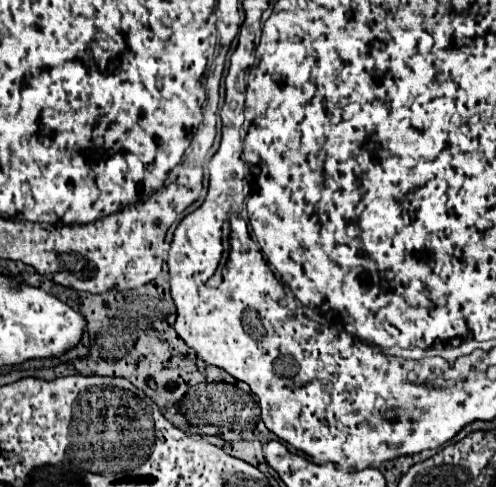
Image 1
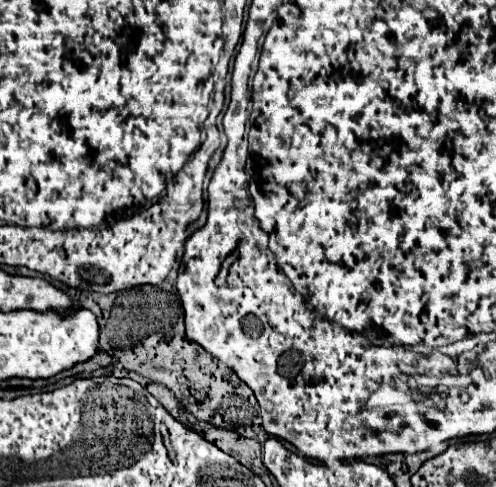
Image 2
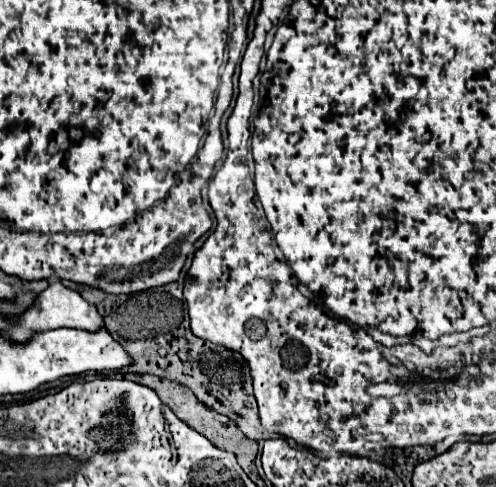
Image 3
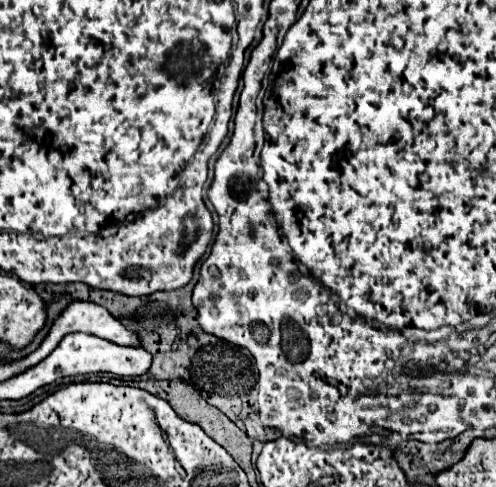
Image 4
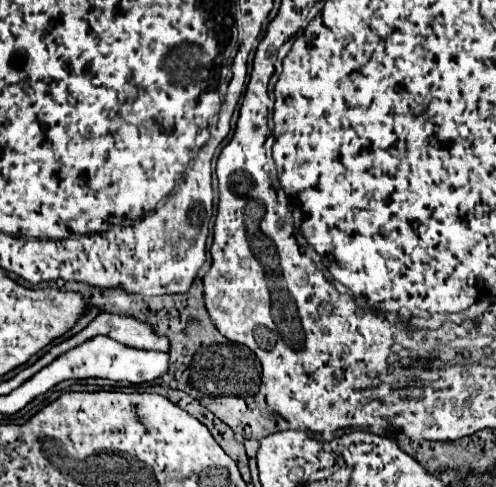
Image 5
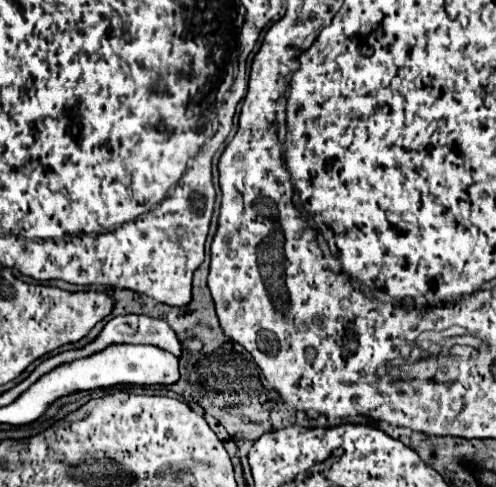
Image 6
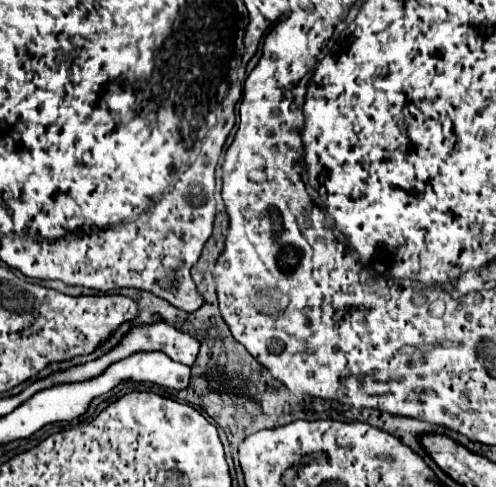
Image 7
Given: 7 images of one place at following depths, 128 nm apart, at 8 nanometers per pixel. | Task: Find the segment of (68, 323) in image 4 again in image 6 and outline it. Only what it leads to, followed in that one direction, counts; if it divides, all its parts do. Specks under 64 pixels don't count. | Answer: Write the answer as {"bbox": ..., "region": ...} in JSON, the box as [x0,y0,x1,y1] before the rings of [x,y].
{"bbox":[40,314,182,372],"region":[[[126,314],[126,316],[114,316],[104,328],[102,332],[98,334],[98,338],[90,344],[86,344],[84,348],[76,348],[76,350],[66,350],[66,352],[60,352],[56,356],[50,356],[48,360],[40,362],[40,372],[50,372],[52,368],[56,368],[58,364],[64,364],[68,360],[74,360],[74,358],[84,358],[88,356],[90,352],[96,352],[100,348],[106,348],[108,344],[152,344],[152,346],[158,346],[162,350],[168,350],[172,352],[174,356],[180,356],[182,352],[182,346],[174,334],[174,330],[164,322],[164,320],[158,320],[158,318],[150,318],[150,316],[136,316],[136,314]]]}

